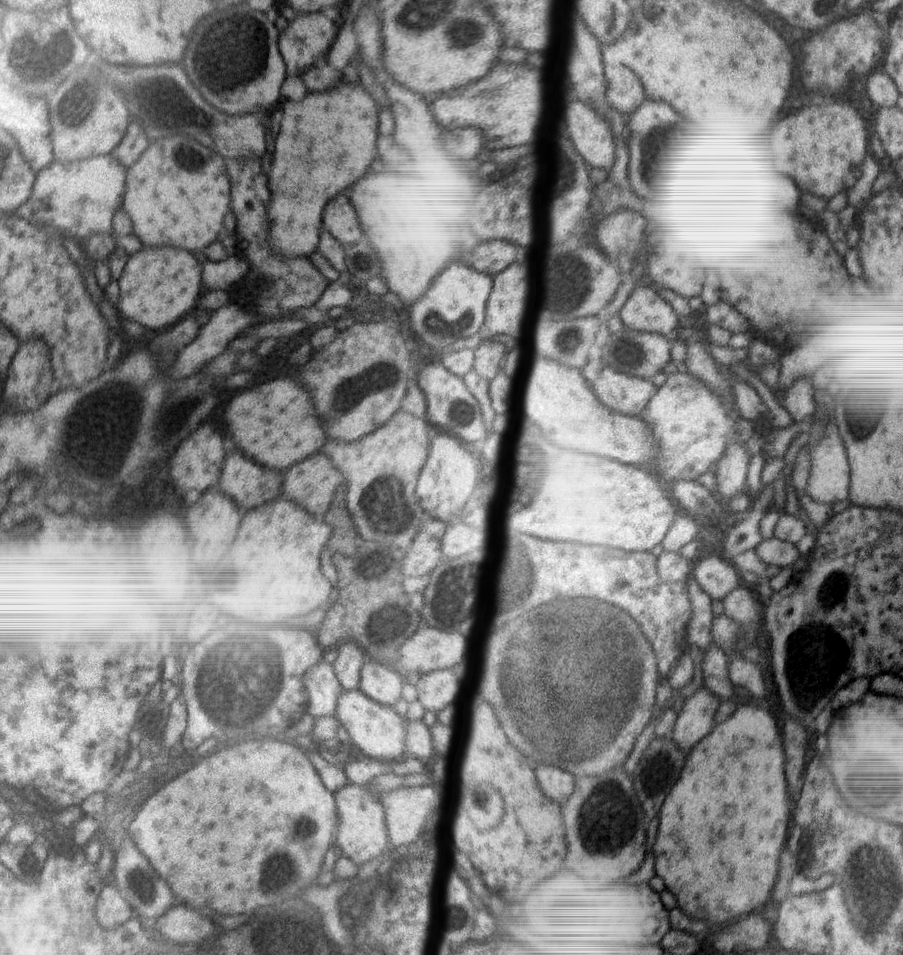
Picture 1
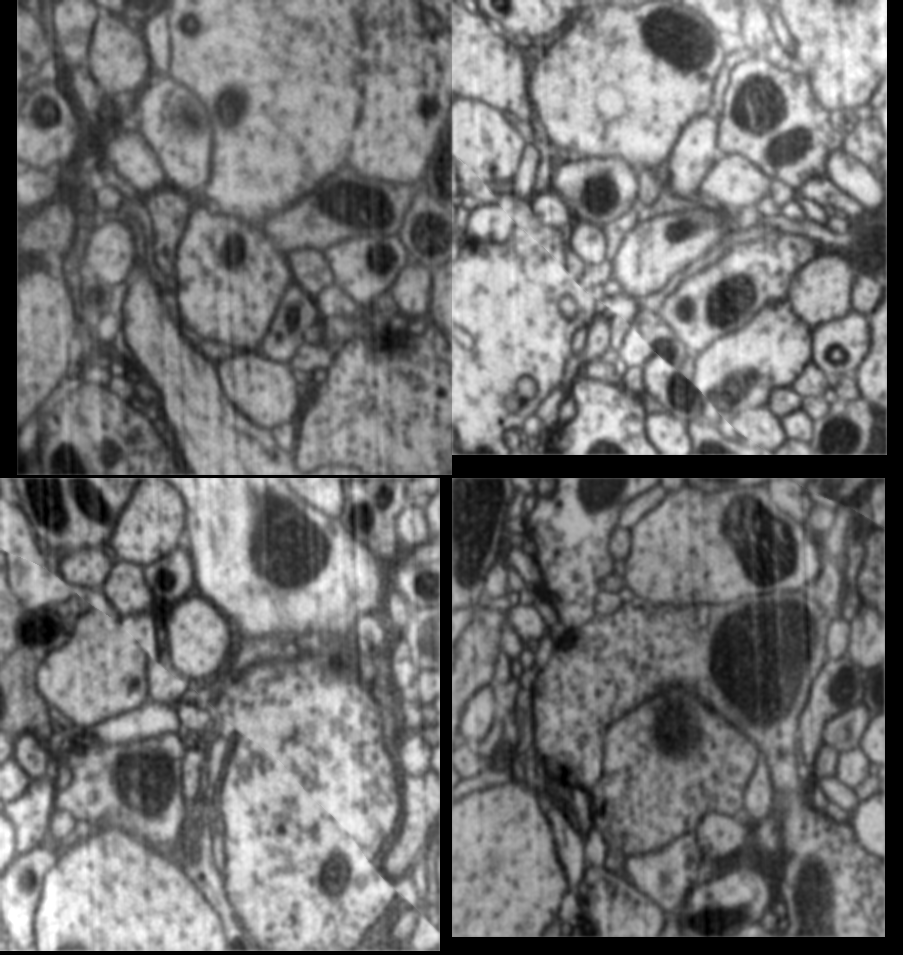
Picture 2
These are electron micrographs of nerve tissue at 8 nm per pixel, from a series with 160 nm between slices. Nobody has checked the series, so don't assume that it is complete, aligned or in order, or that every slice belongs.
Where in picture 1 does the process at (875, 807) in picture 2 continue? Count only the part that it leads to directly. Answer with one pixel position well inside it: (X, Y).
(376, 730)

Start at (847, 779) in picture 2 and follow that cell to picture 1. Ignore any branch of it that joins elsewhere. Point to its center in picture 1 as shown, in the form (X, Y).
(436, 691)

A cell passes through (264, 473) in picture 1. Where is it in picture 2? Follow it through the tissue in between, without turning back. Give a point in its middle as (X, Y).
(127, 587)

